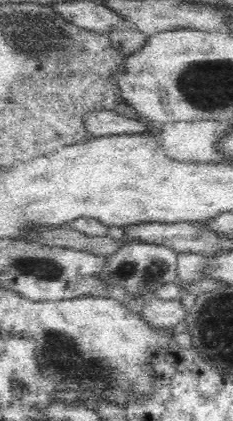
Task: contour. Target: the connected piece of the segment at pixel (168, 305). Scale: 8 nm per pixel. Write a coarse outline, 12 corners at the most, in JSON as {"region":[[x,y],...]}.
{"region":[[181,296],[151,298],[142,309],[157,328],[172,329],[189,311]]}

